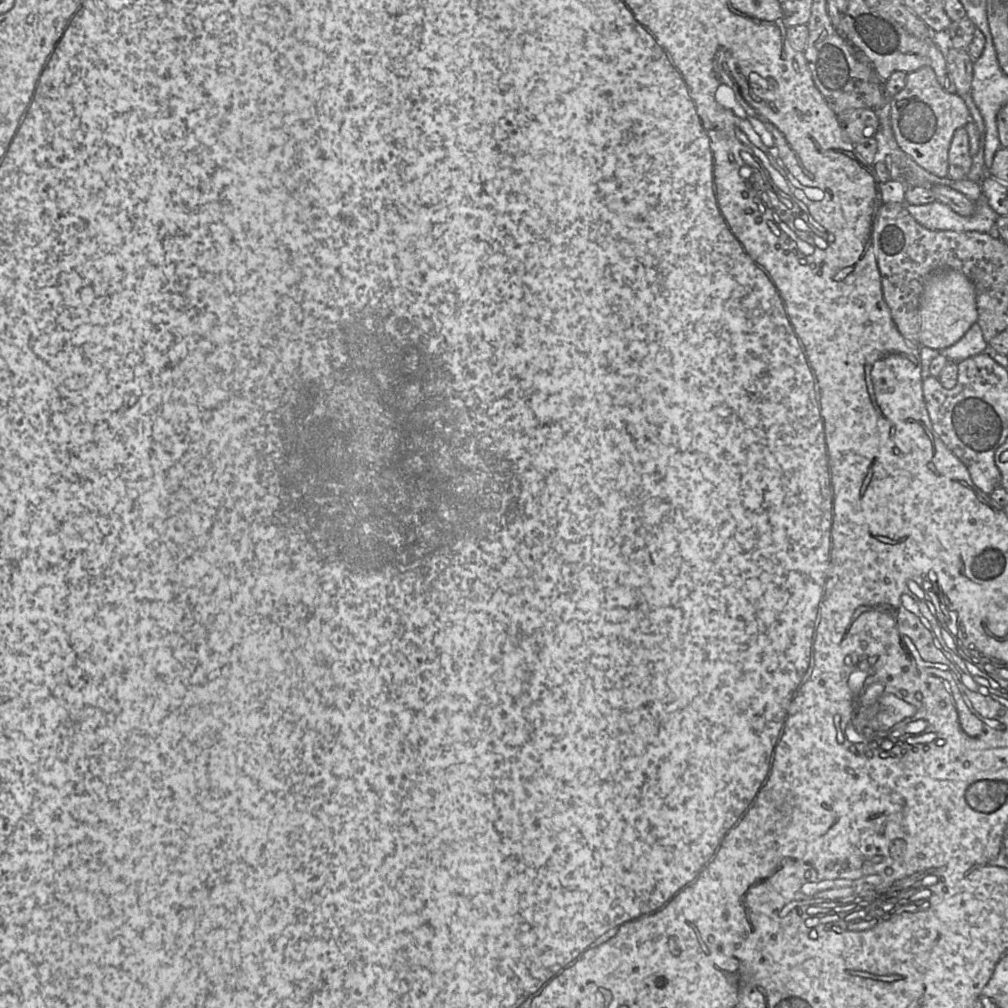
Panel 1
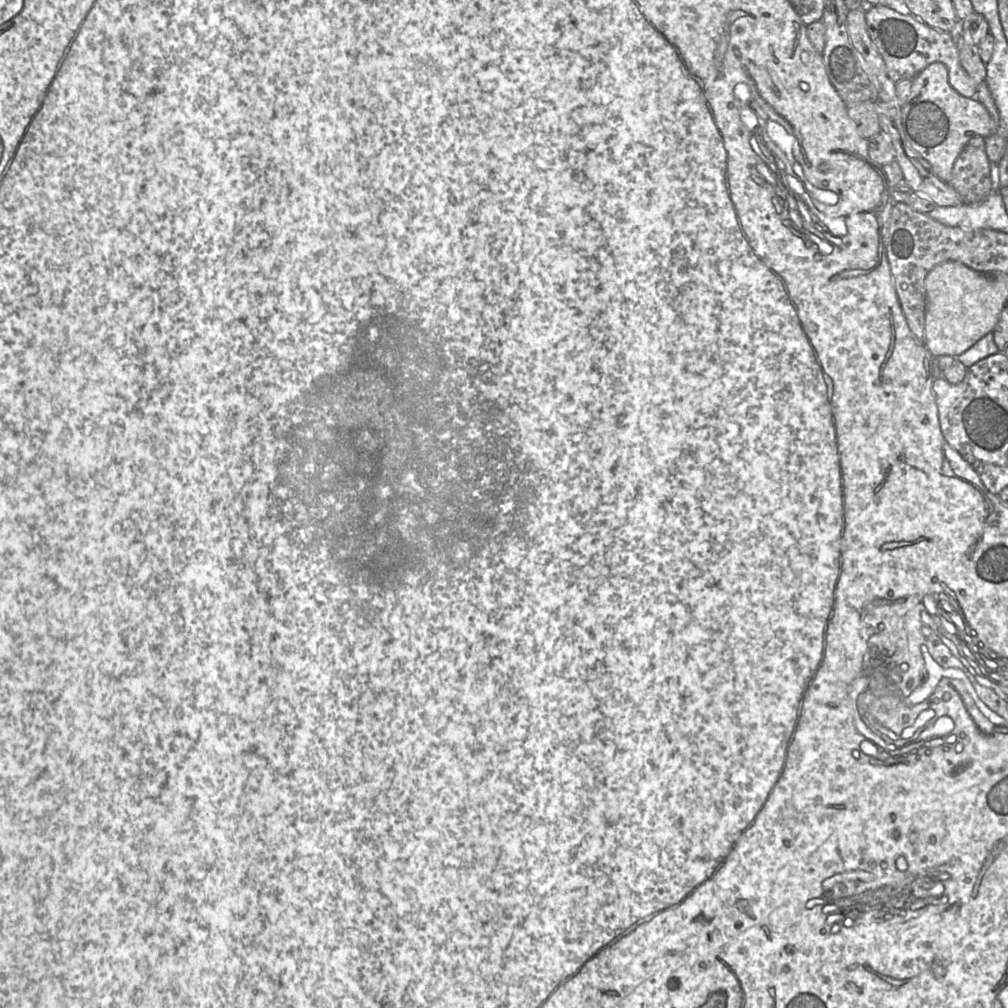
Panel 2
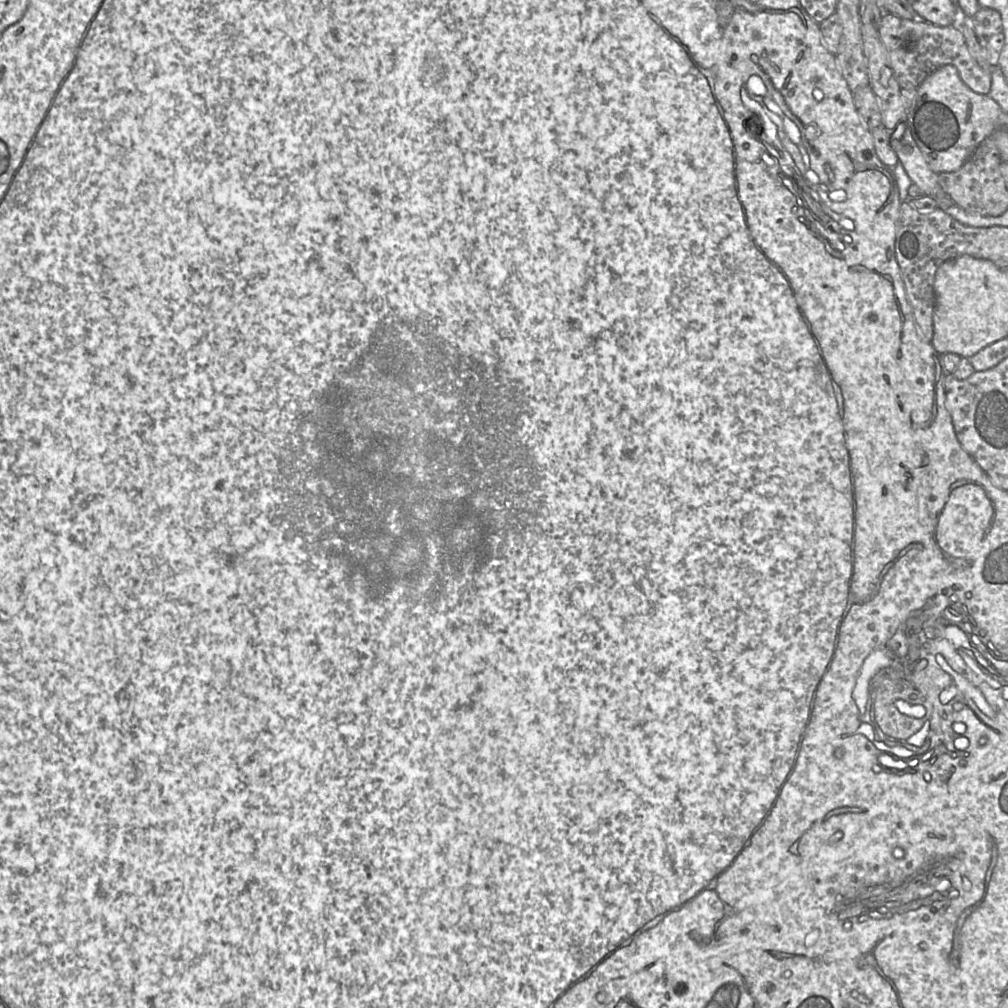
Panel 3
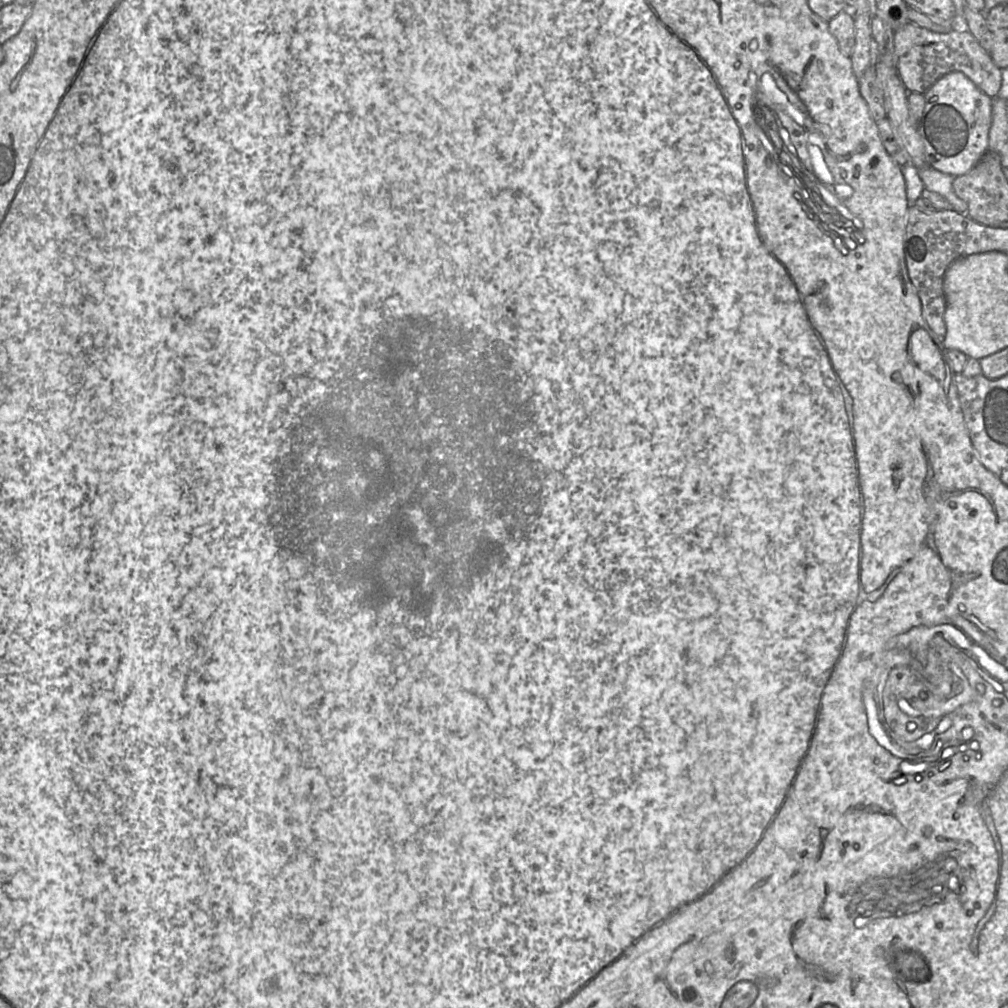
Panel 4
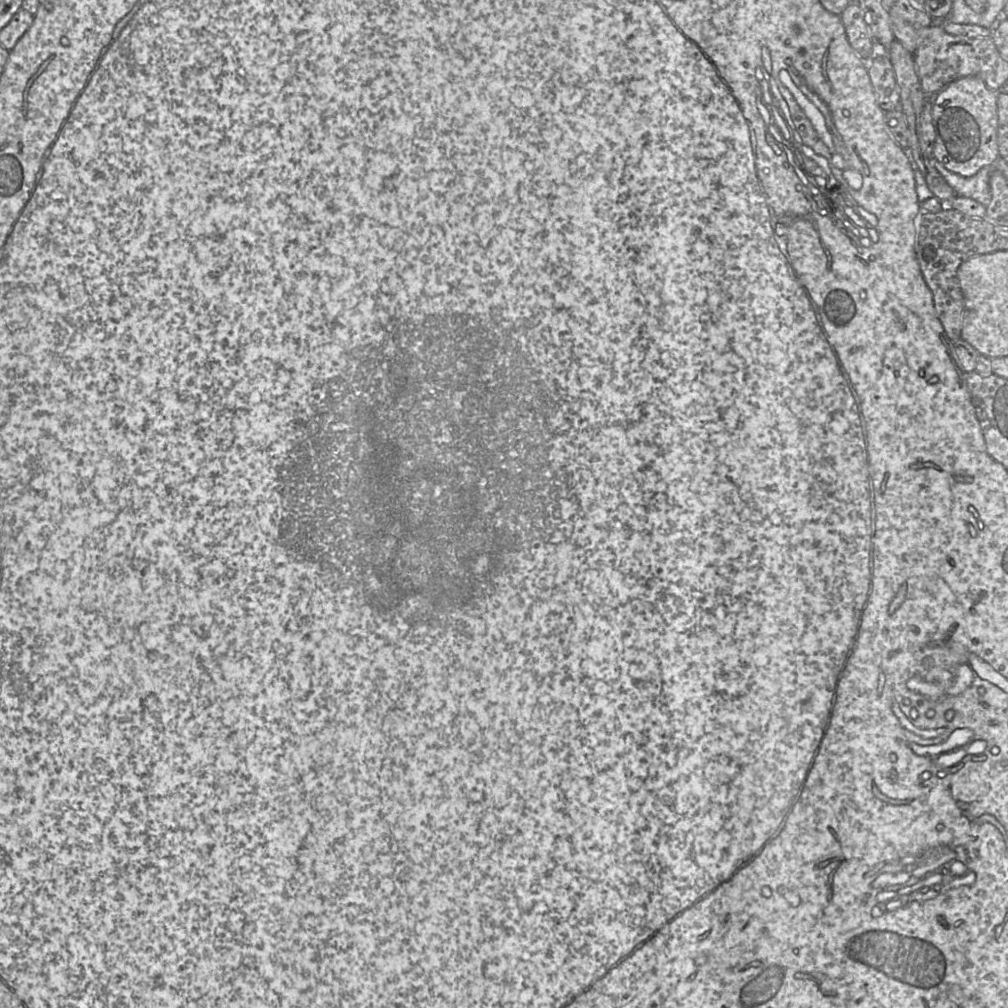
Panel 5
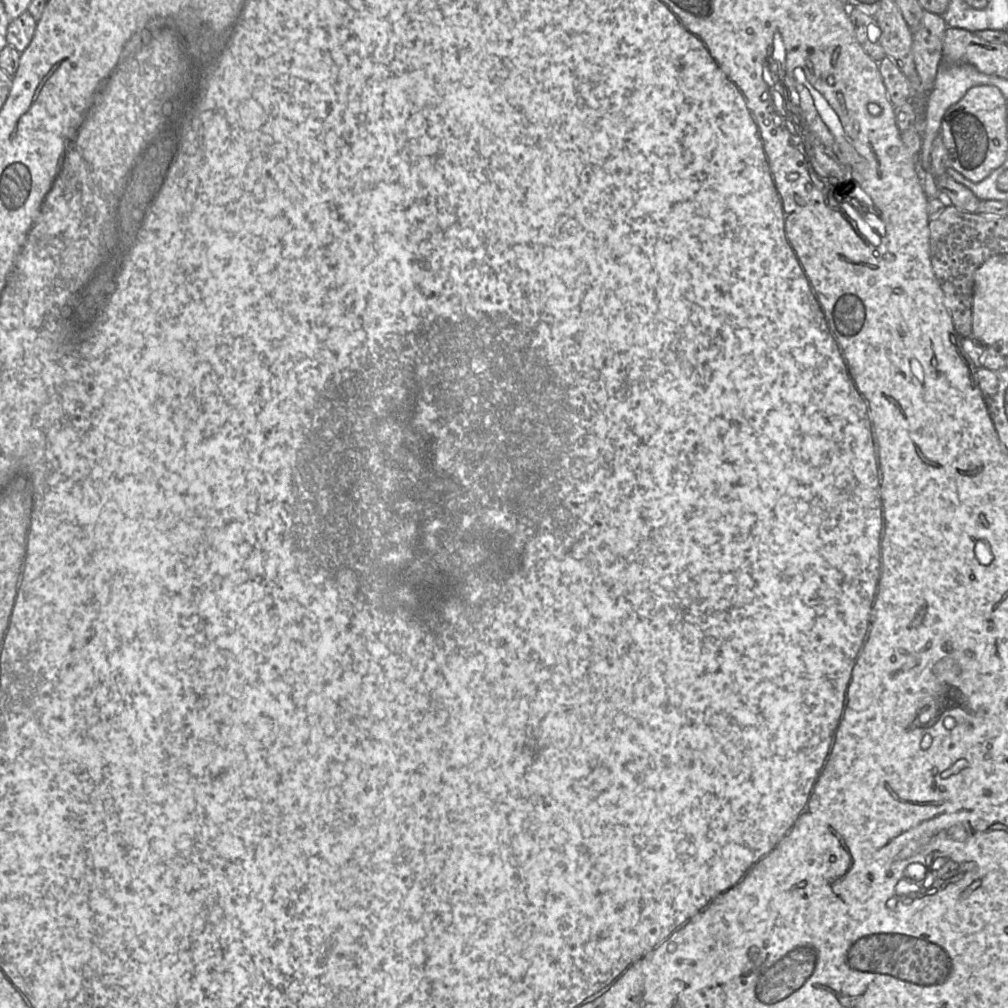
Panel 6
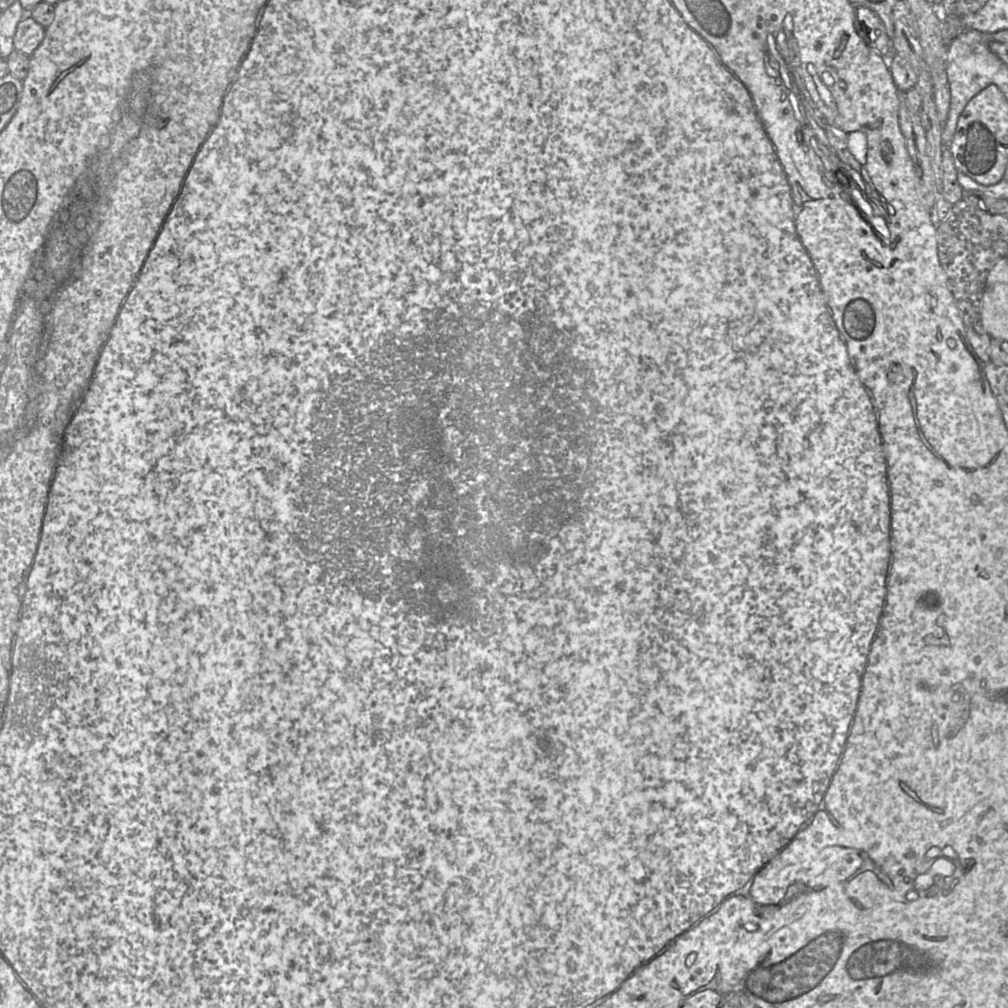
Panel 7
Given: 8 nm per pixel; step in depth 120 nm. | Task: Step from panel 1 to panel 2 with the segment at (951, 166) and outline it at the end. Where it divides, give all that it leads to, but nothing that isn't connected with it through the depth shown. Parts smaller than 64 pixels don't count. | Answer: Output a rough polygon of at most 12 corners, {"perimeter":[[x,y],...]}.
{"perimeter":[[972,137],[948,184],[962,204],[993,191],[984,138]]}

